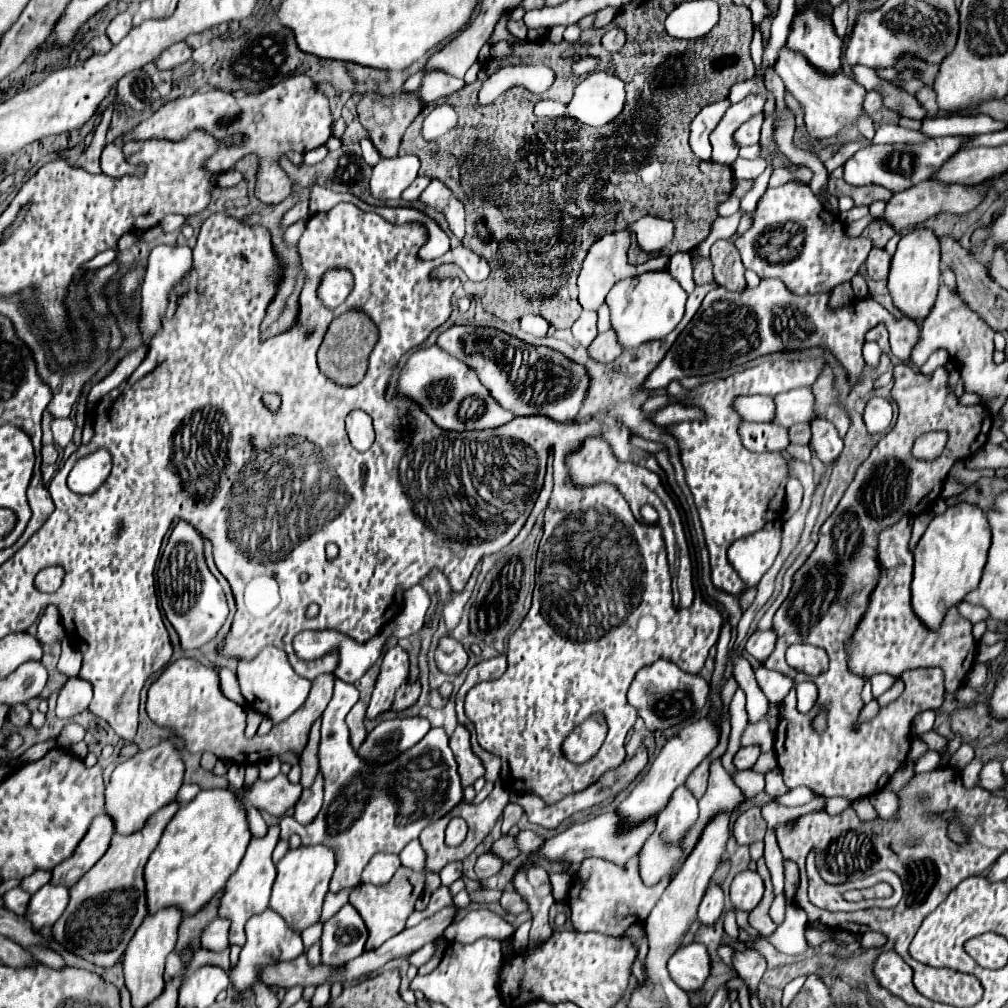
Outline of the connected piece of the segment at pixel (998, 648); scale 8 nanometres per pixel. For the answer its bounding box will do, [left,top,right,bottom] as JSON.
[976,643,1004,663]

